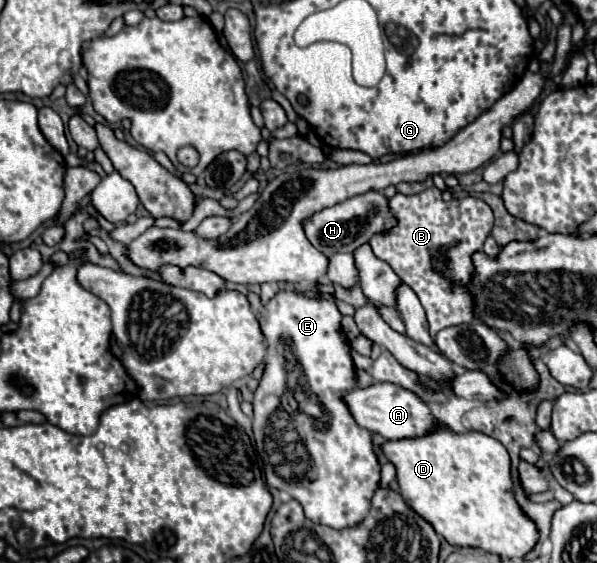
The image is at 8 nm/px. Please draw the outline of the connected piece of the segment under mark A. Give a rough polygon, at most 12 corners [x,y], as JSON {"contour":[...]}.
{"contour":[[396,384],[354,388],[354,420],[388,440],[438,428],[428,404]]}

